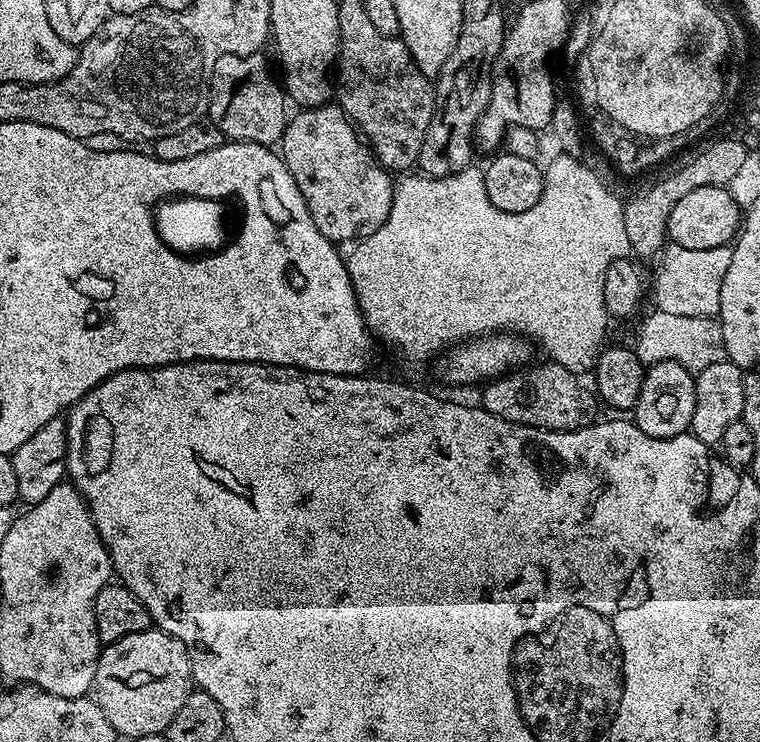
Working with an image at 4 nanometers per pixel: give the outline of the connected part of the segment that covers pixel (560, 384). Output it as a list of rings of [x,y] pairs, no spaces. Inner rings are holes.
[[[543,362],[544,364],[529,363],[523,368],[517,368],[507,372],[505,376],[498,376],[495,380],[489,380],[483,385],[484,400],[482,407],[490,414],[502,418],[511,424],[521,424],[527,428],[538,428],[545,432],[576,432],[579,428],[585,428],[597,423],[596,404],[598,397],[591,387],[584,385],[585,381],[566,370],[566,366]]]

